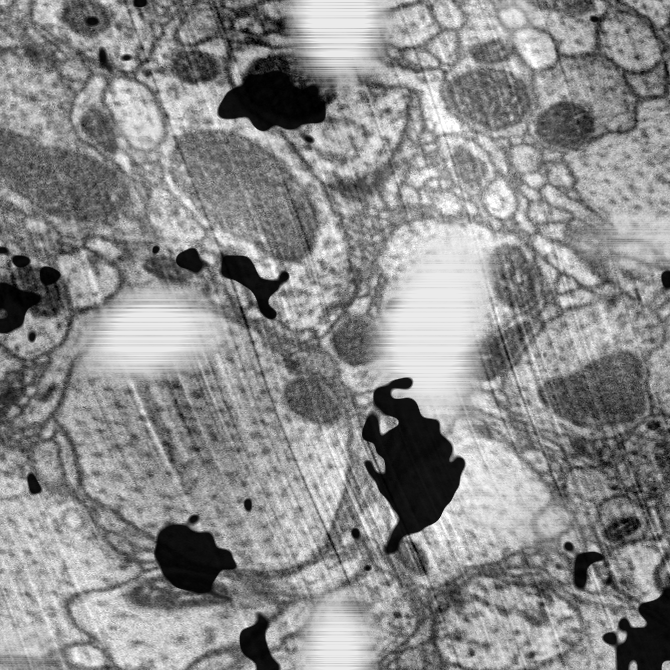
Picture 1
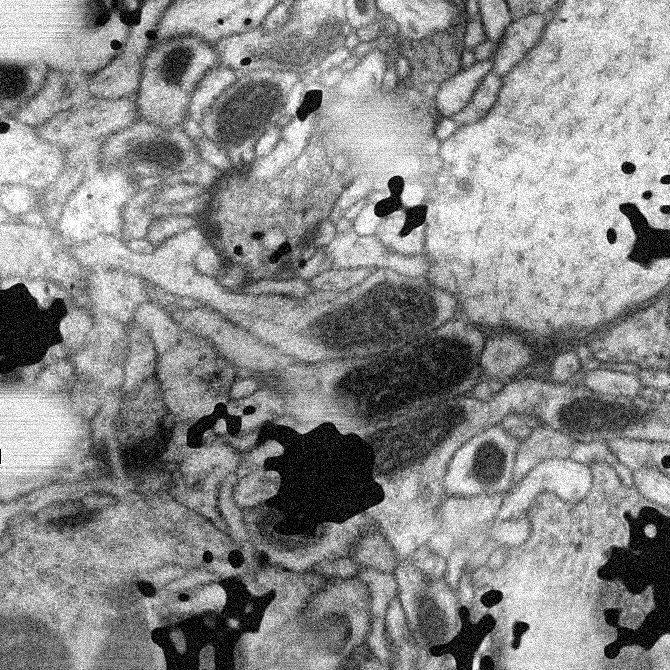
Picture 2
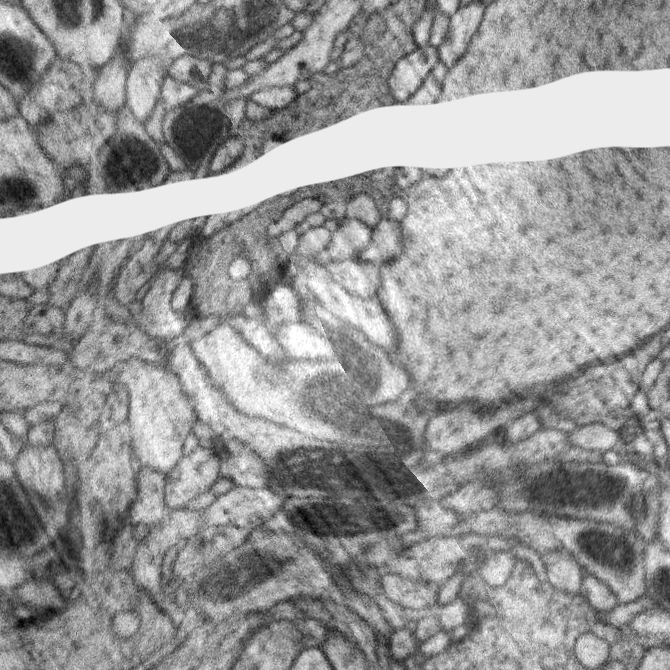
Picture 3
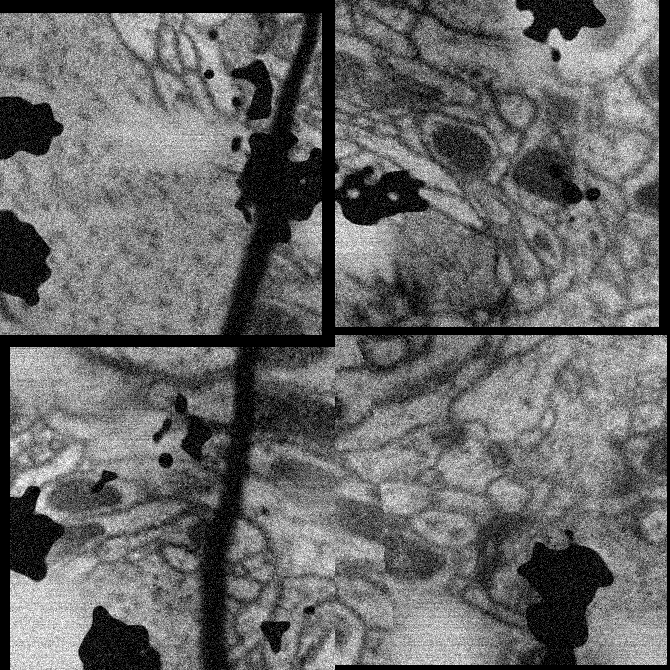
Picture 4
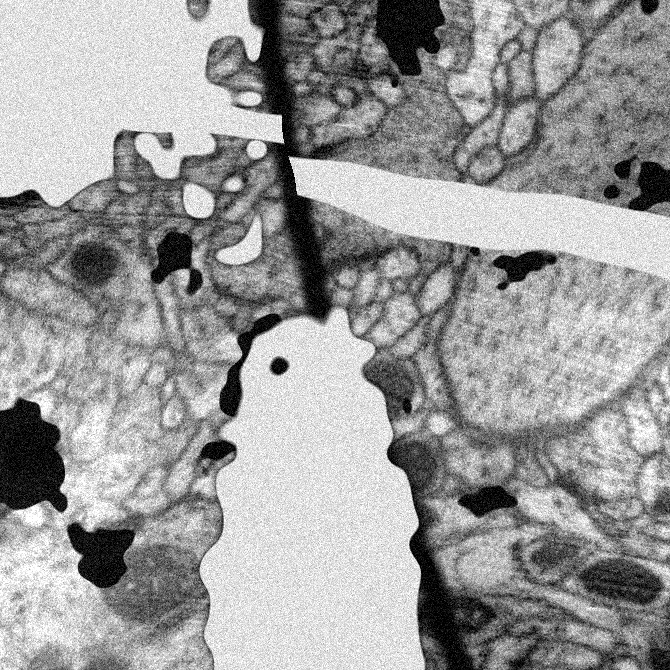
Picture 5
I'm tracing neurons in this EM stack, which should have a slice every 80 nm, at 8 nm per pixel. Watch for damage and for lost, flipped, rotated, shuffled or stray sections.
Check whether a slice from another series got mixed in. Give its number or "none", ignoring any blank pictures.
1

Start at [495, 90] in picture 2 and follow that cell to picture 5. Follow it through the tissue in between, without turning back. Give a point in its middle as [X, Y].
[489, 165]

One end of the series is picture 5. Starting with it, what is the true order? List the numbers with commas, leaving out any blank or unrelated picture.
5, 4, 3, 2

